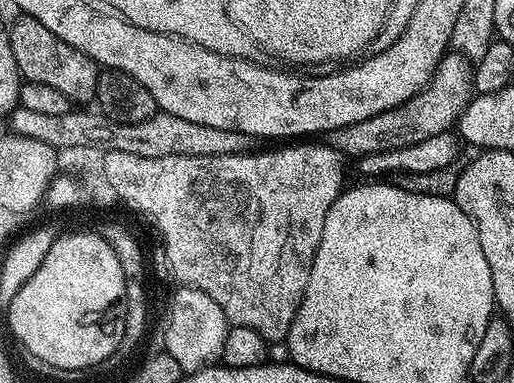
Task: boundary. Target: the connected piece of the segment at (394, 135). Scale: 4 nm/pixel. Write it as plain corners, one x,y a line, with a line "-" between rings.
450,50
437,66
434,76
433,81
425,89
416,96
410,97
404,104
377,113
368,120
360,120
355,124
344,125
340,129
331,131
331,145
341,151
345,157
352,156
351,159
357,160
372,152
404,148
428,140
431,136
451,131
473,97
472,68
462,54

